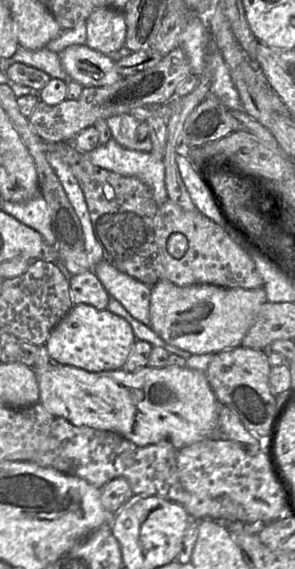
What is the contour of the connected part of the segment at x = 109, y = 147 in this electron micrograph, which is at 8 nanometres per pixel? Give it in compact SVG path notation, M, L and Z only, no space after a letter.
M111 138L106 144L84 153L85 157L95 166L112 171L122 176L136 177L145 183L151 190L158 206L162 205L168 197L165 183L165 165L163 159L157 158L151 152L128 150Z

